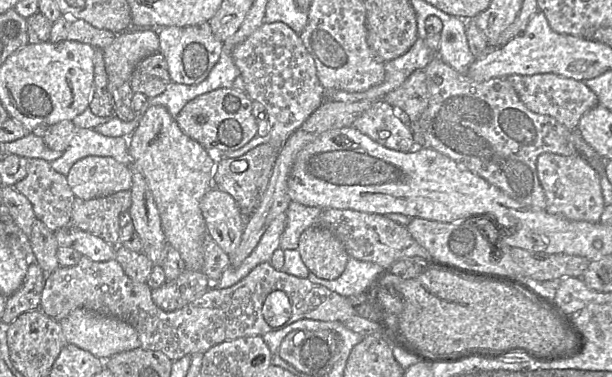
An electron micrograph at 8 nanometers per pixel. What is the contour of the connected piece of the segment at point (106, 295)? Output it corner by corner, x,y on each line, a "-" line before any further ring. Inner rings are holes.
82,256
78,264
59,267
49,274
42,292
40,310
56,321
64,319
78,308
115,317
135,329
141,348
160,351
172,361
181,359
185,355
204,354
213,346
226,341
248,336
263,336
302,319
343,322
348,318
360,316
356,310
356,301
353,299
312,283
307,278
299,278
282,270
278,271
269,262
257,265
232,287
209,289
194,301
175,311
167,312
159,308
153,302
151,290
146,283
139,283
128,277
122,266
114,259
95,262

